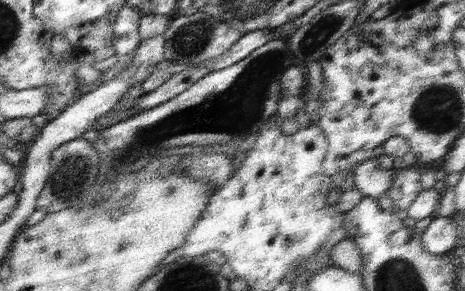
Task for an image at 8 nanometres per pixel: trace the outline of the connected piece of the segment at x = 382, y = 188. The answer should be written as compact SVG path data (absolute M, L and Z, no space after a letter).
M371 158L361 165L357 165L350 176L353 177L353 188L359 190L364 197L379 200L387 195L395 170L383 170L376 158Z

